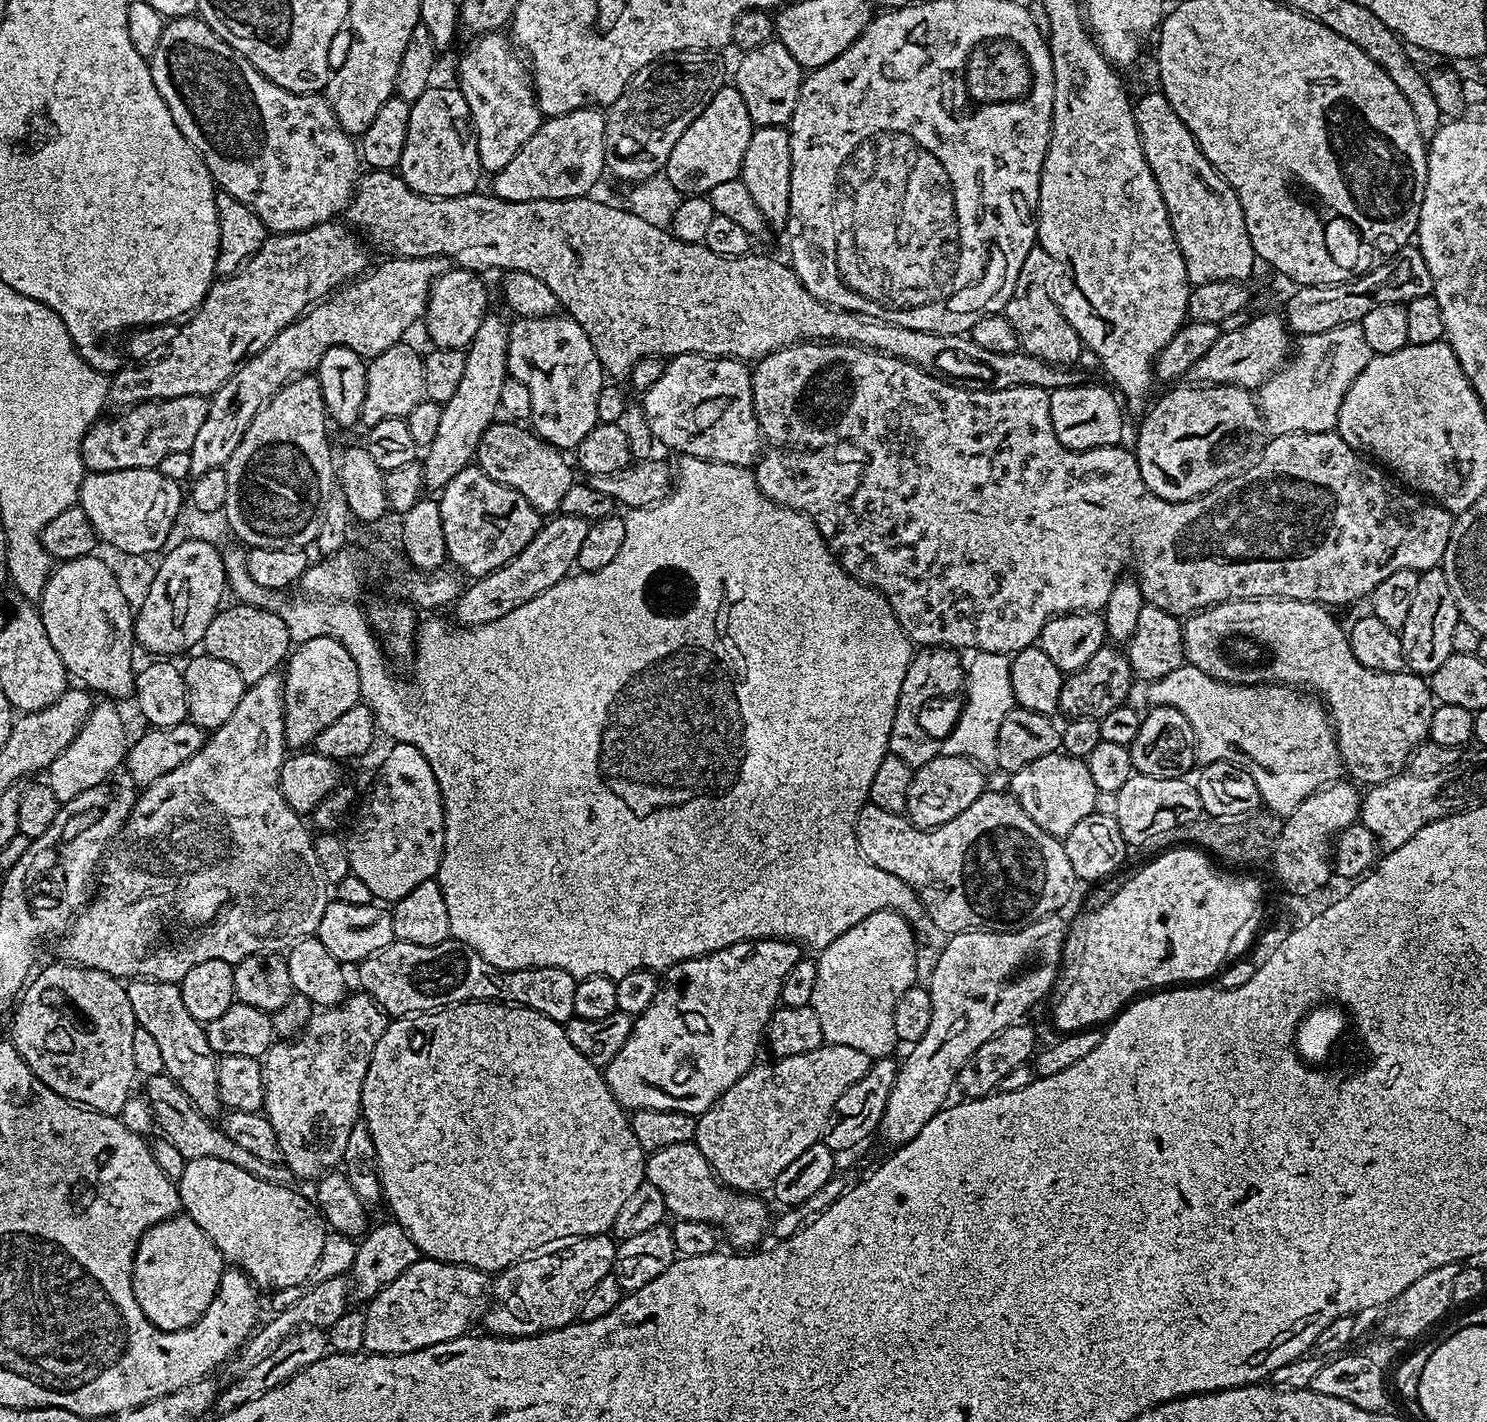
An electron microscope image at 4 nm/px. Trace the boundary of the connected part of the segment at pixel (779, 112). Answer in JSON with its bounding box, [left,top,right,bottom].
[734,39,805,128]

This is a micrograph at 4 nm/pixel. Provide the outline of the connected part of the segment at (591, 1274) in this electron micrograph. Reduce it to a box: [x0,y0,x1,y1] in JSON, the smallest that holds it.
[482,1234,617,1338]

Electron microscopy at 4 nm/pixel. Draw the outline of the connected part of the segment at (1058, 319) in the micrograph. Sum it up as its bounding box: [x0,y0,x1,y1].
[1003,246,1082,366]

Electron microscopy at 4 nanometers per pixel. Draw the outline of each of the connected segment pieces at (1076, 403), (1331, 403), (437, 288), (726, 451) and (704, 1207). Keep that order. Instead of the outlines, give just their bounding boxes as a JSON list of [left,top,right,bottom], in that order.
[[1049,382,1125,452],[1258,324,1374,436],[423,267,489,349],[642,352,762,466],[644,1142,770,1250]]

